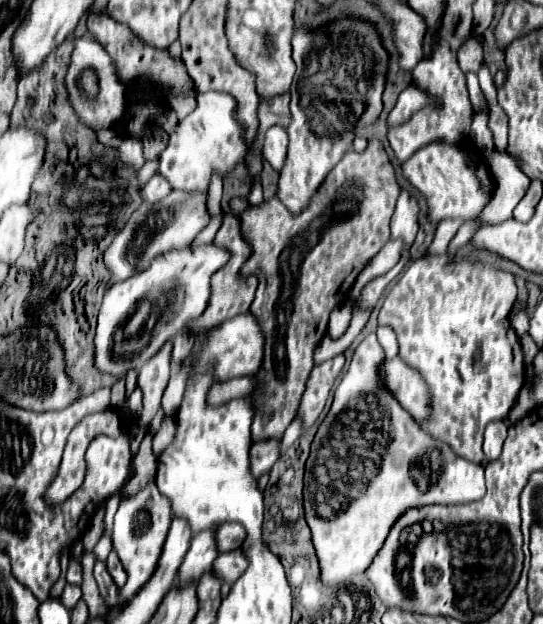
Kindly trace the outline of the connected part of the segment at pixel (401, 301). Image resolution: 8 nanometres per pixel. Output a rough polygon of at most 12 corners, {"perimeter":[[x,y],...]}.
{"perimeter":[[412,262],[378,322],[428,384],[418,426],[482,460],[524,386],[514,276]]}

